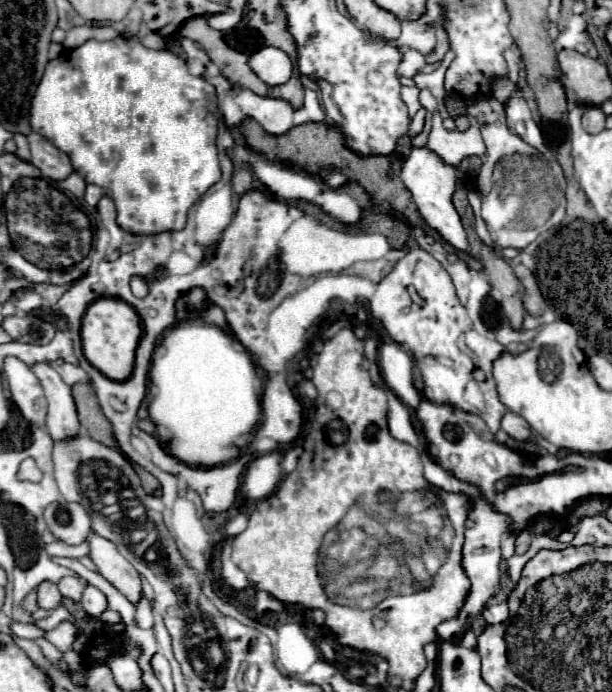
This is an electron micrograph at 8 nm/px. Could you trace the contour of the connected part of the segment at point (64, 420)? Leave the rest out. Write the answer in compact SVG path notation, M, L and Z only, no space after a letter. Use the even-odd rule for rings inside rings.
M39 363L33 367L33 373L43 385L49 413L47 413L47 431L53 441L67 441L71 437L77 437L81 431L81 423L77 417L75 401L71 395L71 387L63 383L59 373L53 365Z

